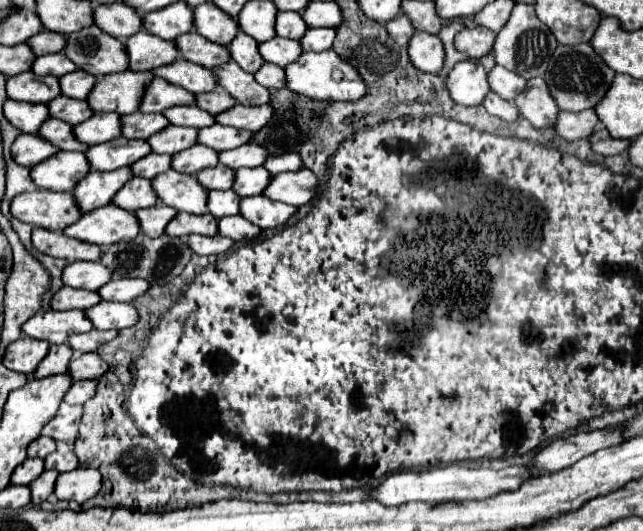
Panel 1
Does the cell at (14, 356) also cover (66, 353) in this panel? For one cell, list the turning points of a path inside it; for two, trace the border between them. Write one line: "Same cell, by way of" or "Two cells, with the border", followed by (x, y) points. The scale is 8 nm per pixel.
Two cells, with the border (31, 377), (39, 363), (47, 356), (50, 344)

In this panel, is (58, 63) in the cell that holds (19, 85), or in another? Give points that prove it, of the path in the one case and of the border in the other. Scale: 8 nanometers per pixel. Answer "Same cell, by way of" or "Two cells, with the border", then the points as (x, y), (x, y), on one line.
Two cells, with the border (31, 70), (33, 73), (35, 73), (35, 75), (38, 75), (39, 77), (46, 77), (47, 75), (52, 75), (53, 77), (58, 78)

